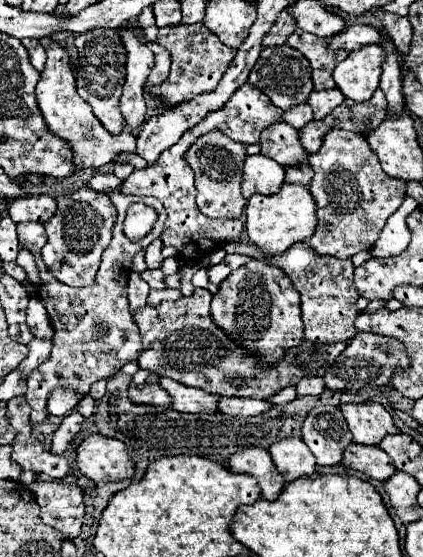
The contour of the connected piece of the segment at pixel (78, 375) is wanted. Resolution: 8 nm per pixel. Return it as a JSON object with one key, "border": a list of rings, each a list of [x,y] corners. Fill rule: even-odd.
{"border":[[[114,191],[114,205],[118,209],[118,221],[114,225],[112,241],[102,255],[102,263],[96,273],[96,283],[92,287],[68,287],[68,285],[62,285],[60,281],[56,281],[40,257],[40,249],[46,243],[44,225],[42,223],[18,223],[16,225],[18,227],[18,247],[30,249],[30,253],[34,253],[36,267],[40,273],[40,285],[36,287],[36,293],[38,293],[38,299],[42,301],[42,305],[46,307],[50,323],[54,327],[54,341],[52,341],[50,357],[28,375],[26,401],[36,411],[46,411],[46,399],[54,387],[74,389],[74,391],[86,395],[92,383],[112,377],[126,363],[138,361],[138,357],[142,353],[140,331],[128,309],[126,283],[128,283],[130,265],[132,265],[134,255],[140,249],[148,247],[164,231],[166,211],[164,211],[164,205],[154,197],[134,197],[134,195],[124,195],[122,191]],[[132,203],[152,205],[154,209],[158,209],[158,215],[160,215],[152,233],[136,243],[130,241],[122,233],[124,215]]]}

